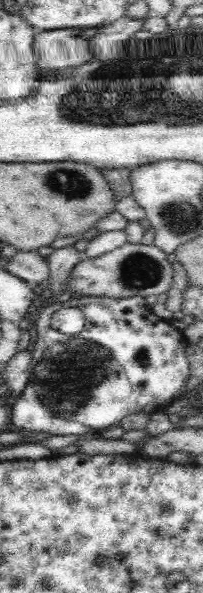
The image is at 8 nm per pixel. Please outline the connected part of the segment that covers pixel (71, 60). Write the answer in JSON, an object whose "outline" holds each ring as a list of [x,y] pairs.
{"outline":[[[70,28],[46,30],[35,34],[33,48],[36,64],[42,70],[61,69],[89,62],[88,40],[92,40],[97,28]]]}

